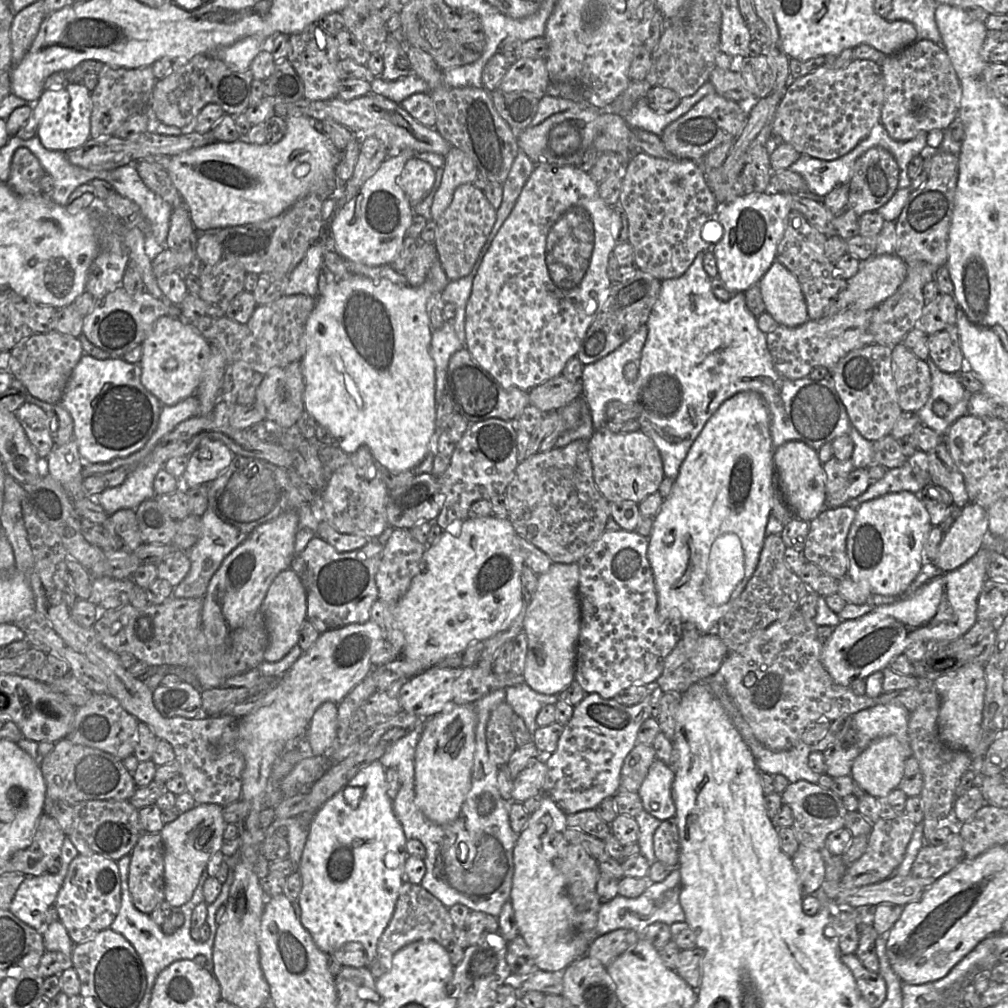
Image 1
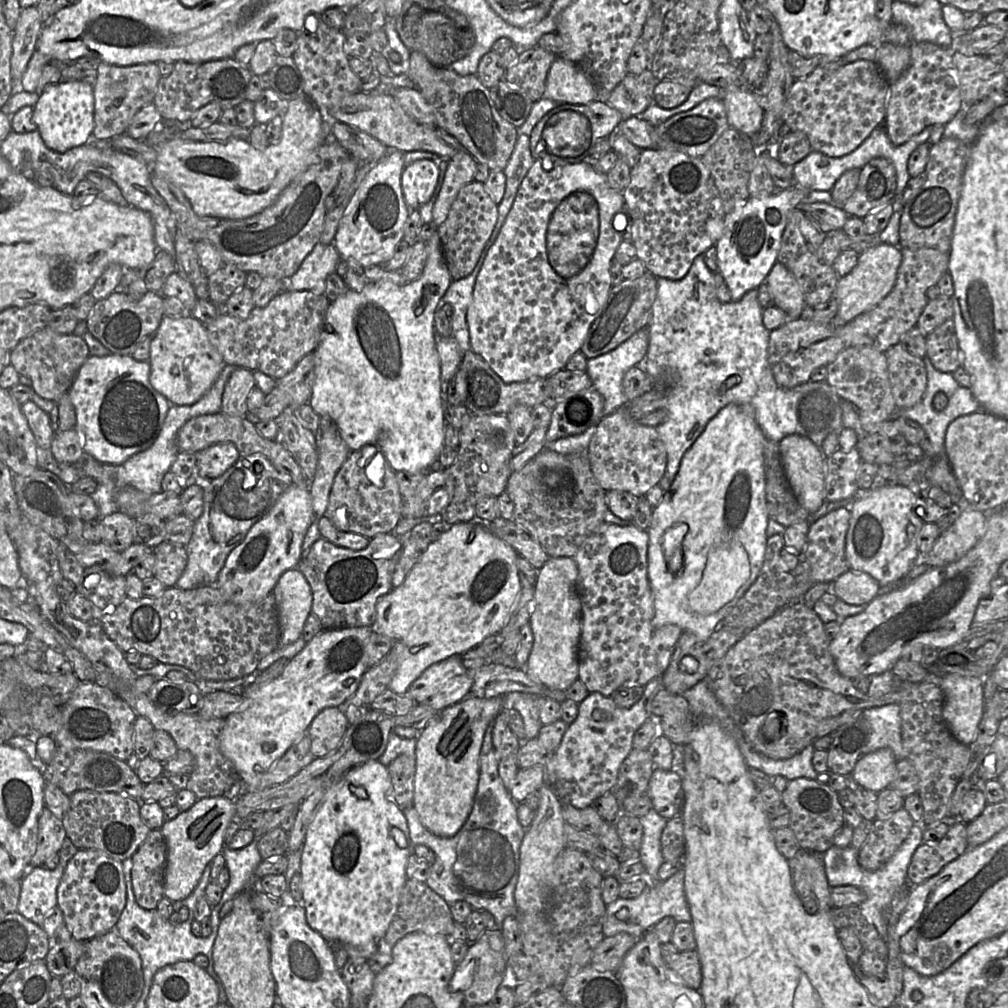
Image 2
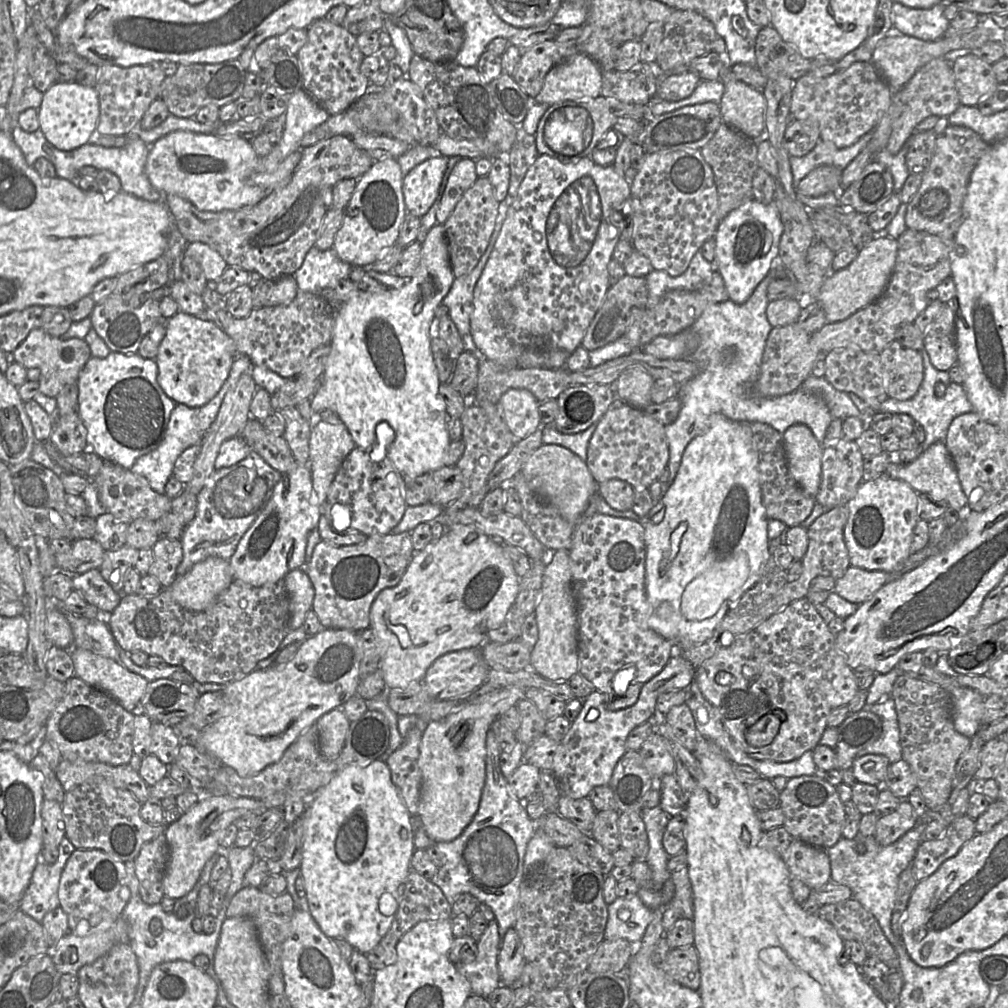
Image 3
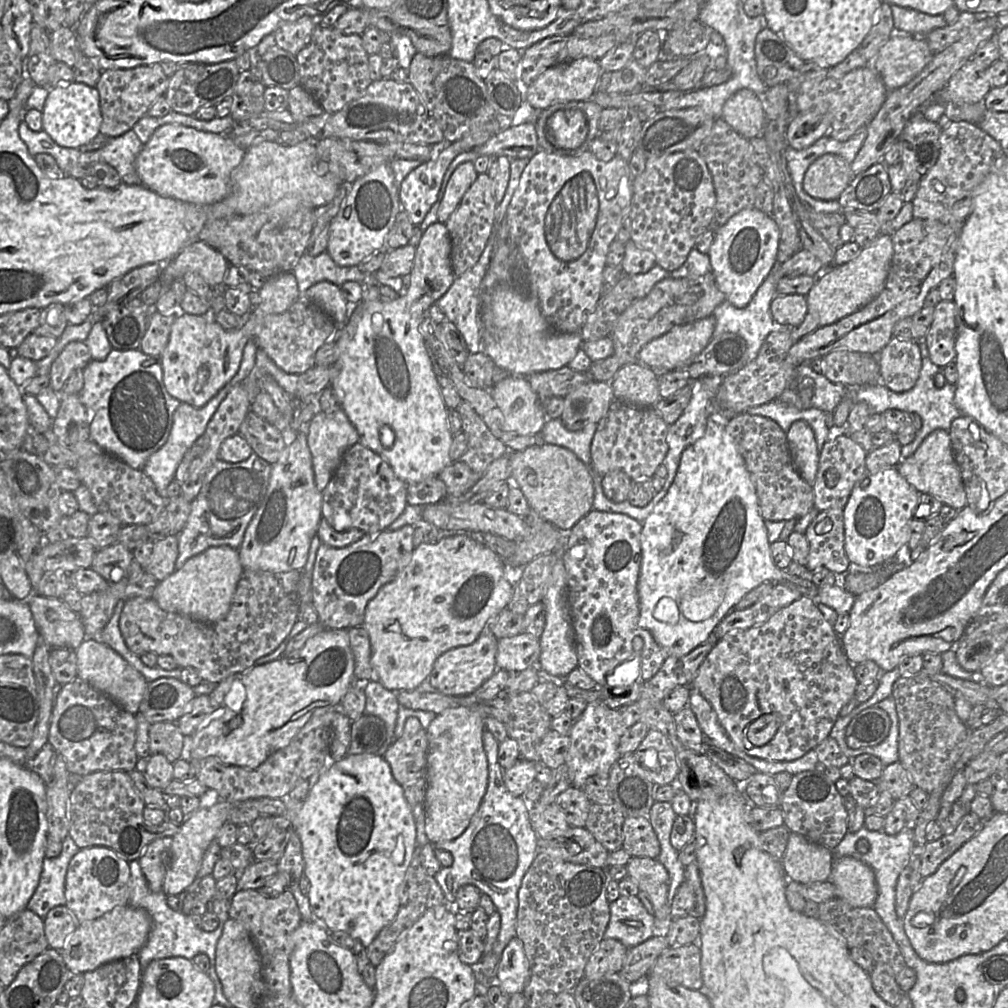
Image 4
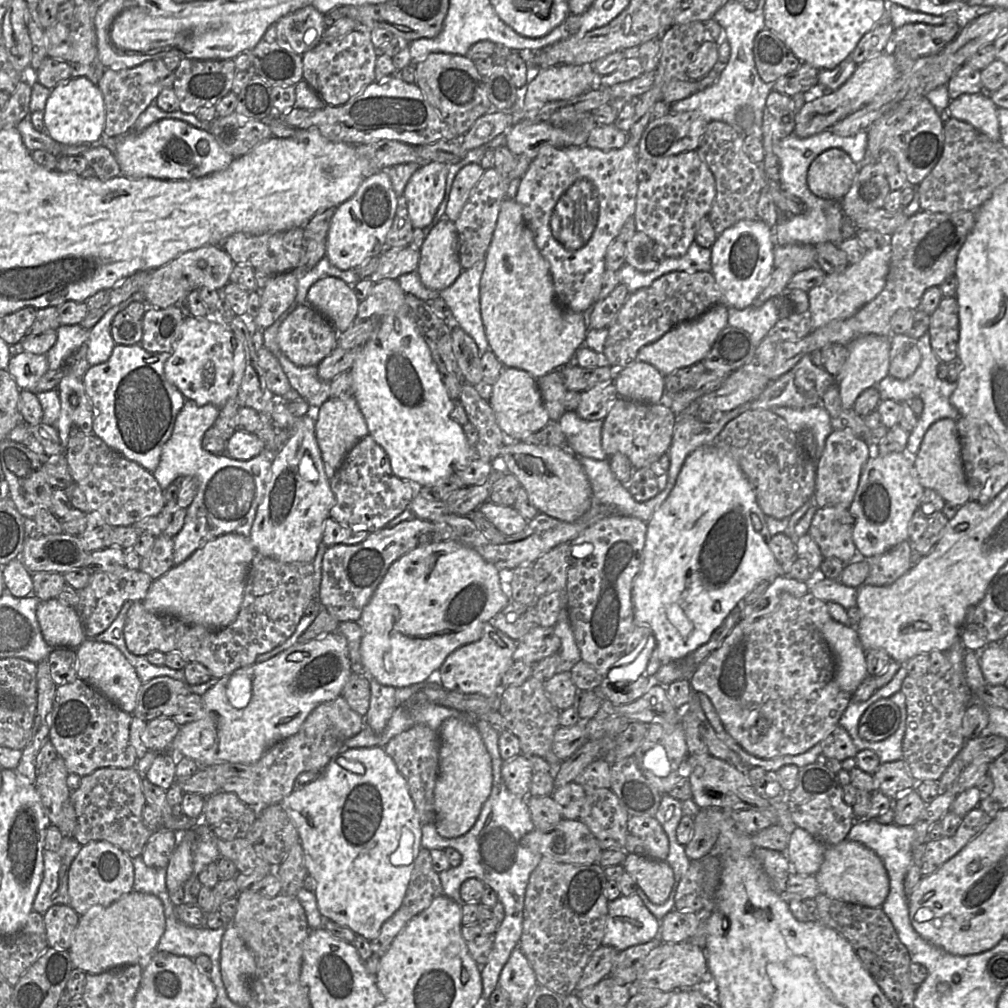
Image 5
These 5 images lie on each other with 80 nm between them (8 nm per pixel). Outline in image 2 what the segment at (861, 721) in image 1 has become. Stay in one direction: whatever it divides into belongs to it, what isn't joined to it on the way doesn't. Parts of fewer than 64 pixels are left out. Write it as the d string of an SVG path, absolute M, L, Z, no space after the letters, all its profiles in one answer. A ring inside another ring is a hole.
M897 703L867 708L862 711L861 716L871 725L871 735L868 742L861 749L861 755L887 747L892 750L897 761L907 758L902 745L900 706Z

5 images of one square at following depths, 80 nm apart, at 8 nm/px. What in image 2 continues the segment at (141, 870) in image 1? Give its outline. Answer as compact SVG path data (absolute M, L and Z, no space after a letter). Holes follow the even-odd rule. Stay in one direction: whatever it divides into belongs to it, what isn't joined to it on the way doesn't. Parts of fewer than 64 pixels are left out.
M151 830L131 859L136 902L145 910L155 910L164 898L167 861L167 845L161 831Z

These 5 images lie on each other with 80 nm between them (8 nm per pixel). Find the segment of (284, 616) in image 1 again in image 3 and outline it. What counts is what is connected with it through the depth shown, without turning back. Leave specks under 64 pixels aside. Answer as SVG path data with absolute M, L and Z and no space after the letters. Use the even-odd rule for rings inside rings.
M305 565L289 571L284 576L284 584L289 597L289 626L295 630L302 627L306 614L312 609L315 591Z

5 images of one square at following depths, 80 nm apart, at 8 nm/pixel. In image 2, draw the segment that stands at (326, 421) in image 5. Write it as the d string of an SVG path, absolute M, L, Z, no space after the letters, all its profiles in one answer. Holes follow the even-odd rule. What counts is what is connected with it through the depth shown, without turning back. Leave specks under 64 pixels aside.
M339 432L315 433L318 463L309 492L314 514L320 518L326 511L334 478L350 449Z

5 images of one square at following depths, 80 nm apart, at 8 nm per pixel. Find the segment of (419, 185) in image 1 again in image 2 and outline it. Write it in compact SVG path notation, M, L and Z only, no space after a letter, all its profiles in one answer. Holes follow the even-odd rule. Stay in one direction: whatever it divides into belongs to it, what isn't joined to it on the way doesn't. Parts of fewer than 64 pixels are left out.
M421 159L405 166L401 176L404 200L411 210L427 203L435 190L439 177L438 163Z

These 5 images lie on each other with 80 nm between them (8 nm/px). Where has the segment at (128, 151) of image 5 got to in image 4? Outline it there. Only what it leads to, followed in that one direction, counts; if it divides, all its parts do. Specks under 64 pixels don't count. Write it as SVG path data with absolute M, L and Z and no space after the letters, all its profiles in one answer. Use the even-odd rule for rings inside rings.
M165 124L155 130L149 141L143 145L143 148L136 159L136 171L142 181L142 185L152 190L156 194L166 197L181 200L184 202L197 205L212 205L226 198L230 192L231 174L232 171L241 163L246 150L240 148L228 135L215 134L206 131L199 131L191 127L186 127L179 124Z

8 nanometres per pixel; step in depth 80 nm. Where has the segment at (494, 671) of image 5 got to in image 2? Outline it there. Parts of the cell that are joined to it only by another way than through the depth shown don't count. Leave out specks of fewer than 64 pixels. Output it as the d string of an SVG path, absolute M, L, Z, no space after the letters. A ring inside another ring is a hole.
M453 655L425 669L407 695L417 705L442 711L470 696L472 685L473 672L462 664L460 655Z

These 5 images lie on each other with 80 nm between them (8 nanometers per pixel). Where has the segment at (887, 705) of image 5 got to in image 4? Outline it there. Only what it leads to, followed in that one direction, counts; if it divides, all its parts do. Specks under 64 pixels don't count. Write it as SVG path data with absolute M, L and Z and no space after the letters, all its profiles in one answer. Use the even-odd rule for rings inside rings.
M876 706L857 714L845 731L845 740L850 749L875 746L888 735L890 720L887 714Z

